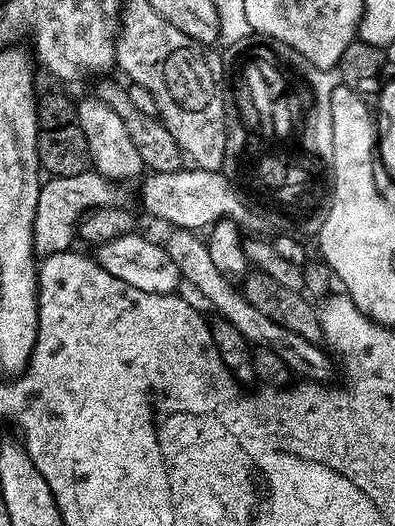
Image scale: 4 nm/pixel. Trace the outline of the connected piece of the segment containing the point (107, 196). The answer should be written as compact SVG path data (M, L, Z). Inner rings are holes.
M87 170L78 173L75 176L66 177L49 177L42 185L38 194L38 205L35 208L34 216L34 244L36 254L47 256L49 254L57 254L58 251L69 249L76 238L76 231L79 225L80 218L91 210L96 210L98 207L108 207L115 205L119 199L119 187L109 178L104 178L95 170Z

